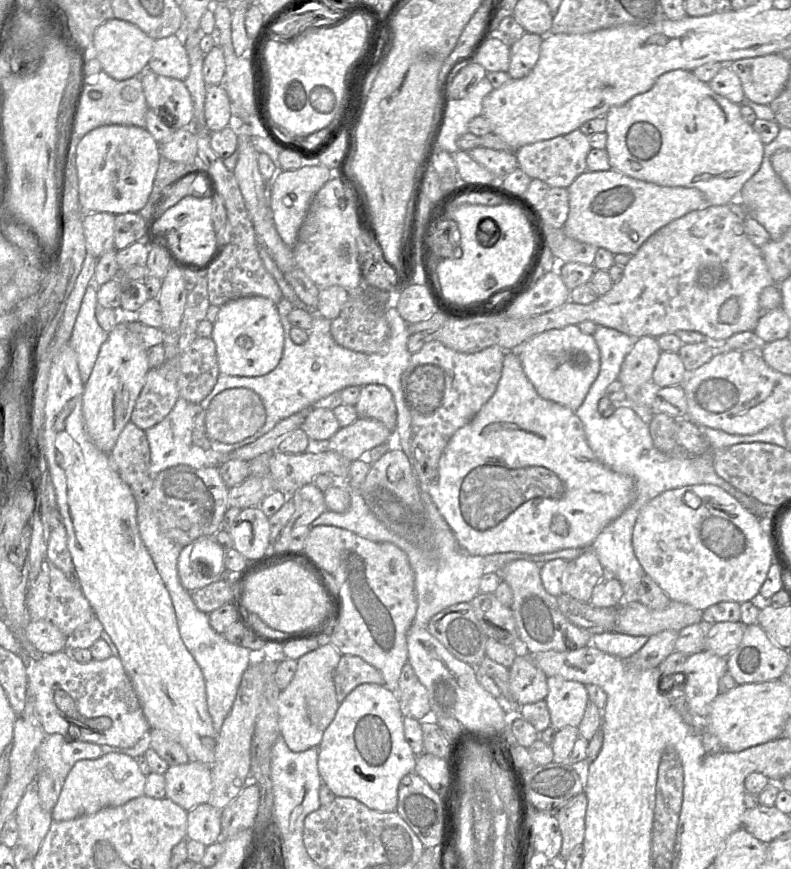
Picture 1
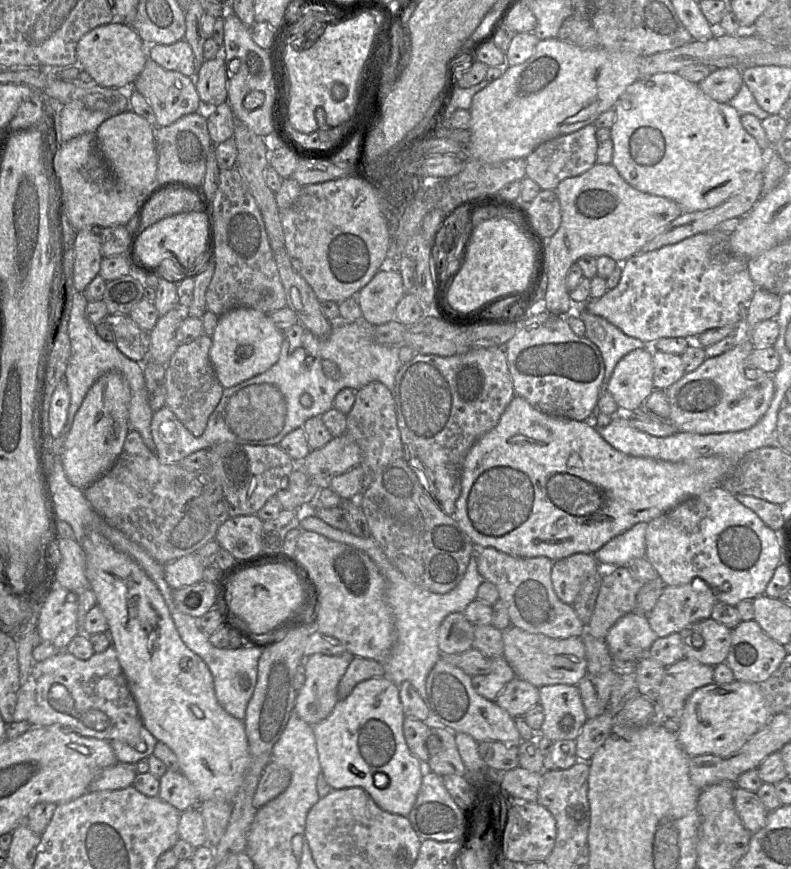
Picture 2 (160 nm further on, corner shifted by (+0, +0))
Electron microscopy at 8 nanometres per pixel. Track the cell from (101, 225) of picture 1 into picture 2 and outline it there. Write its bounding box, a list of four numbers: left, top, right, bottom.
[73,228,102,292]

